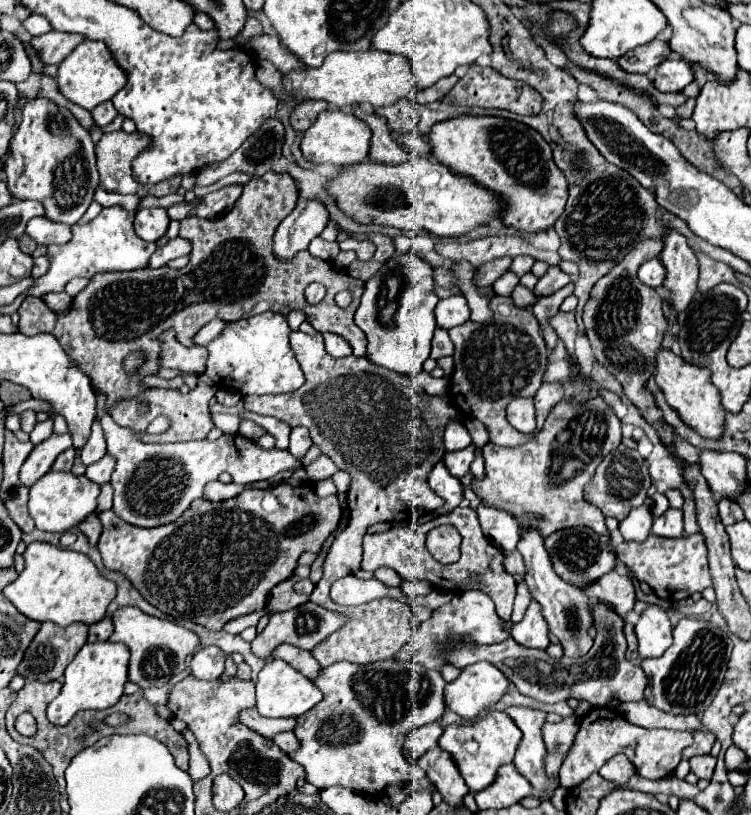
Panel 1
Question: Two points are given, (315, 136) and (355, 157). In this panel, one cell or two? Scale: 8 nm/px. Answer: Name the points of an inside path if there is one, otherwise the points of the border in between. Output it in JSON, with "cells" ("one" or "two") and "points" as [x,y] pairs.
{"cells":"one","points":[[332,153]]}

